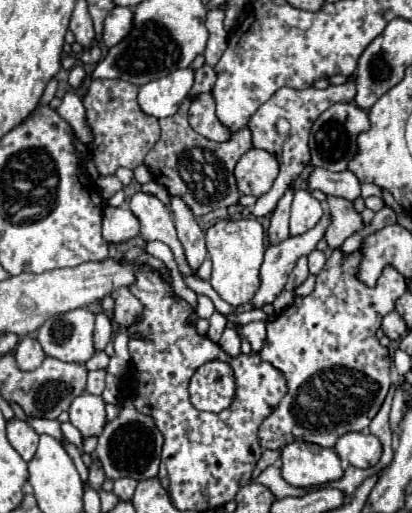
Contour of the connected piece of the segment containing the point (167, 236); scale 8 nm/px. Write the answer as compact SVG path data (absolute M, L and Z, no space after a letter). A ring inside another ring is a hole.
M137 192L131 200L129 200L129 210L137 216L139 224L141 224L141 236L145 242L165 242L167 246L171 246L175 260L179 264L179 270L183 274L193 274L191 268L185 262L185 254L183 254L183 246L177 240L177 232L175 232L175 222L171 212L151 194L143 194Z

